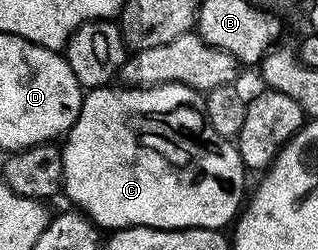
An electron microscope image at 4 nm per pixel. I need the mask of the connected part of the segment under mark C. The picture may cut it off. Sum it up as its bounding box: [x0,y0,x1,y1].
[60,82,247,232]

